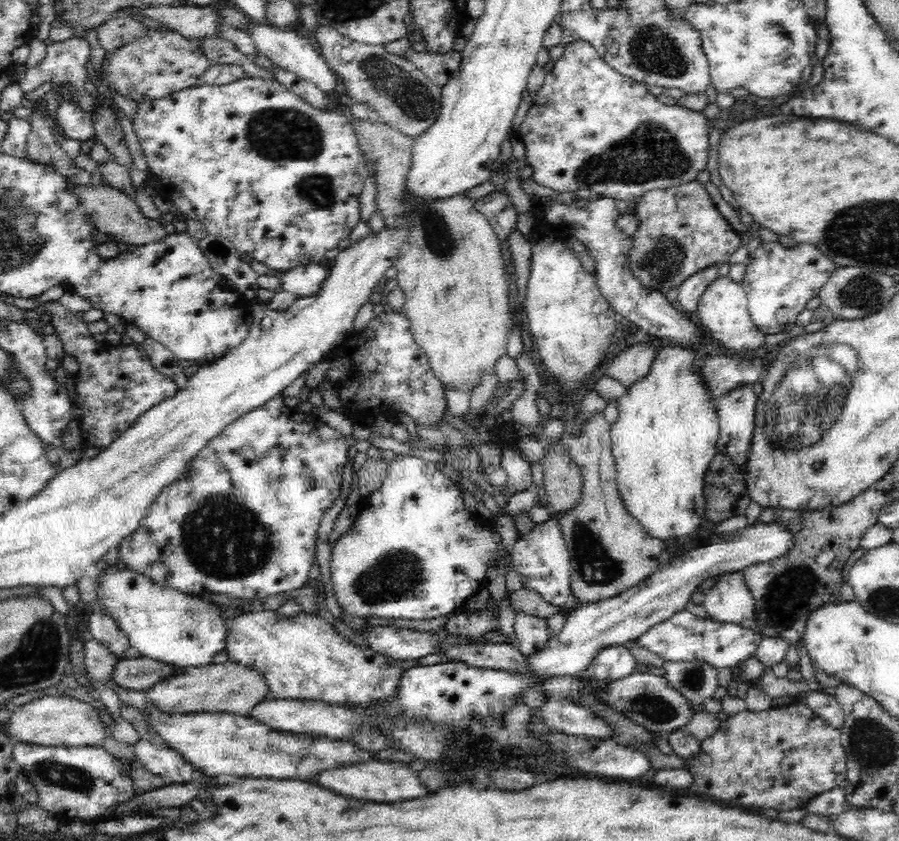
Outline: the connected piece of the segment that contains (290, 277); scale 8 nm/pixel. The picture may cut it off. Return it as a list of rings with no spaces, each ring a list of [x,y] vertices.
[[[320,263],[295,266],[279,276],[280,290],[292,292],[298,298],[310,297],[322,288],[326,275],[327,268]]]

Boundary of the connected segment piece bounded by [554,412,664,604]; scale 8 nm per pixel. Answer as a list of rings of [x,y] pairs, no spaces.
[[[596,412],[579,438],[565,434],[572,460],[578,464],[583,478],[582,492],[577,503],[563,513],[554,514],[559,520],[562,536],[571,558],[570,588],[582,604],[600,602],[640,584],[654,575],[662,564],[658,556],[664,542],[648,537],[643,526],[627,513],[615,482],[615,460],[611,451],[611,426],[603,412]]]

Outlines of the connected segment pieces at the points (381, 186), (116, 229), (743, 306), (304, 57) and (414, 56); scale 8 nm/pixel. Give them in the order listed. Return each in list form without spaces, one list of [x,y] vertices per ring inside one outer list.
[[[350,118],[354,133],[357,134],[362,153],[366,155],[367,163],[372,163],[372,169],[376,173],[376,198],[374,204],[385,223],[394,223],[395,216],[400,212],[400,203],[403,202],[404,179],[411,165],[411,146],[414,137],[396,131],[385,122],[357,122]]]
[[[83,183],[82,185],[69,184],[68,187],[64,188],[79,201],[79,212],[82,212],[83,216],[91,221],[92,228],[102,232],[102,234],[114,236],[118,242],[142,246],[146,243],[158,242],[159,239],[163,239],[168,235],[160,220],[146,217],[140,207],[136,205],[134,198],[126,194],[125,191],[114,187],[110,188],[108,184],[106,186],[100,186],[100,184],[94,186],[90,183]]]
[[[728,275],[716,278],[703,292],[697,307],[697,316],[700,316],[700,324],[708,330],[708,336],[722,348],[734,352],[734,355],[752,352],[754,348],[762,348],[766,343],[766,335],[750,319],[747,292],[741,283],[732,281]]]
[[[250,20],[250,24],[242,29],[254,41],[259,54],[264,54],[270,58],[275,65],[282,67],[297,74],[300,78],[305,78],[308,82],[314,82],[320,91],[326,96],[334,94],[338,86],[338,78],[335,70],[330,68],[326,59],[320,55],[316,45],[306,33],[276,28],[270,24],[256,24]]]
[[[410,47],[403,56],[412,62],[437,86],[446,86],[451,75],[458,70],[461,52],[450,49],[444,54],[434,54],[428,51],[417,52]]]

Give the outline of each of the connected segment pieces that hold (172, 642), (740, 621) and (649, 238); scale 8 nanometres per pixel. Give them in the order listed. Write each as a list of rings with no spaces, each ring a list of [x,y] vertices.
[[[110,566],[98,576],[98,604],[128,637],[130,646],[142,657],[186,669],[207,665],[226,646],[226,622],[218,606],[208,599],[162,588],[150,578],[132,570]]]
[[[740,571],[715,578],[714,586],[705,592],[702,605],[713,621],[746,628],[752,628],[755,622],[755,600]]]
[[[693,180],[665,189],[649,190],[630,207],[636,218],[625,268],[648,292],[666,294],[704,269],[726,264],[738,250],[741,235],[722,216],[704,184]]]

